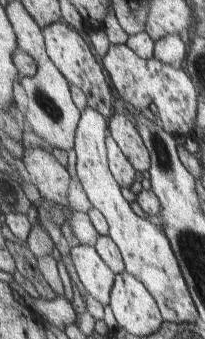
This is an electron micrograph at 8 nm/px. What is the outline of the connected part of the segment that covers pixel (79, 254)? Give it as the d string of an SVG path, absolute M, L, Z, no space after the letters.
M79 244L71 254L80 280L100 303L110 306L111 293L116 281L116 272L103 260L96 247Z

